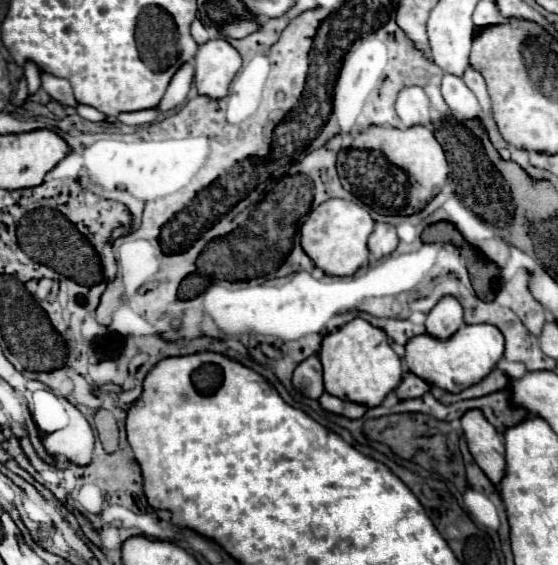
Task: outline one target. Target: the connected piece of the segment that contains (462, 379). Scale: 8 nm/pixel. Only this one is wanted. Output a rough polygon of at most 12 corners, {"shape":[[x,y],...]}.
{"shape":[[498,327],[406,343],[412,373],[450,393],[482,381],[504,355]]}

